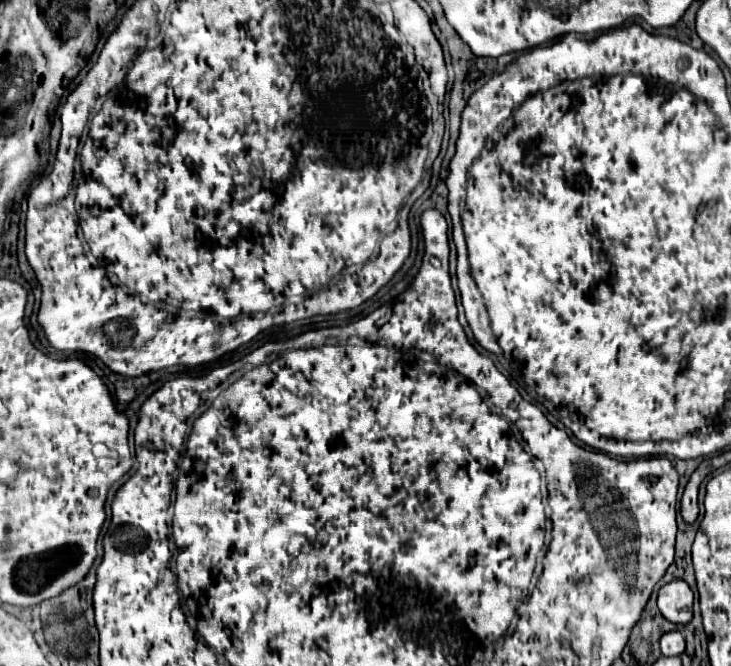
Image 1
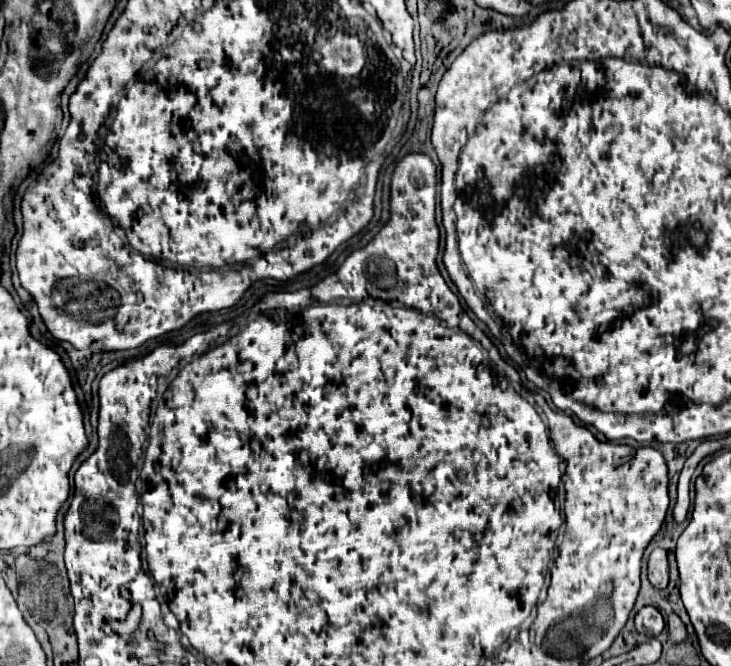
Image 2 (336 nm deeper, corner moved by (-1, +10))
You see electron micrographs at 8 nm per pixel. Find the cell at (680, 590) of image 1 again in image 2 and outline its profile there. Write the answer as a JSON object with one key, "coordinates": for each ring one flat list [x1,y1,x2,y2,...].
{"coordinates":[[664,549,652,551,648,559,648,579,656,589,668,587,668,553]]}

